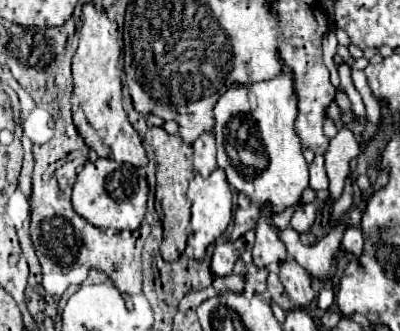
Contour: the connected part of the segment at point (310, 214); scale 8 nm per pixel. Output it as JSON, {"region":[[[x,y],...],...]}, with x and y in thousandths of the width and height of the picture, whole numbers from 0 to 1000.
{"region":[[[783,613],[753,619],[753,625],[738,637],[733,662],[728,662],[728,686],[733,686],[748,710],[753,710],[753,704],[773,704],[778,686],[783,686],[783,674],[788,674],[788,662],[793,662],[793,625],[788,625]]]}

